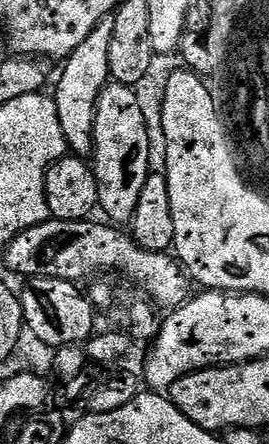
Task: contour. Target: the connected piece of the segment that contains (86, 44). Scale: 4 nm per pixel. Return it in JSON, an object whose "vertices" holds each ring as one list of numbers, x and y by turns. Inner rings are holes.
{"vertices":[[113,17,100,20,88,40,80,43,80,48,64,59,66,66,58,78,58,87,52,90,56,104,56,116,60,116,60,129,64,131,67,151,74,156,90,156,94,153,94,125,96,124,96,104,100,92,111,81,108,68,108,52,112,49]]}

